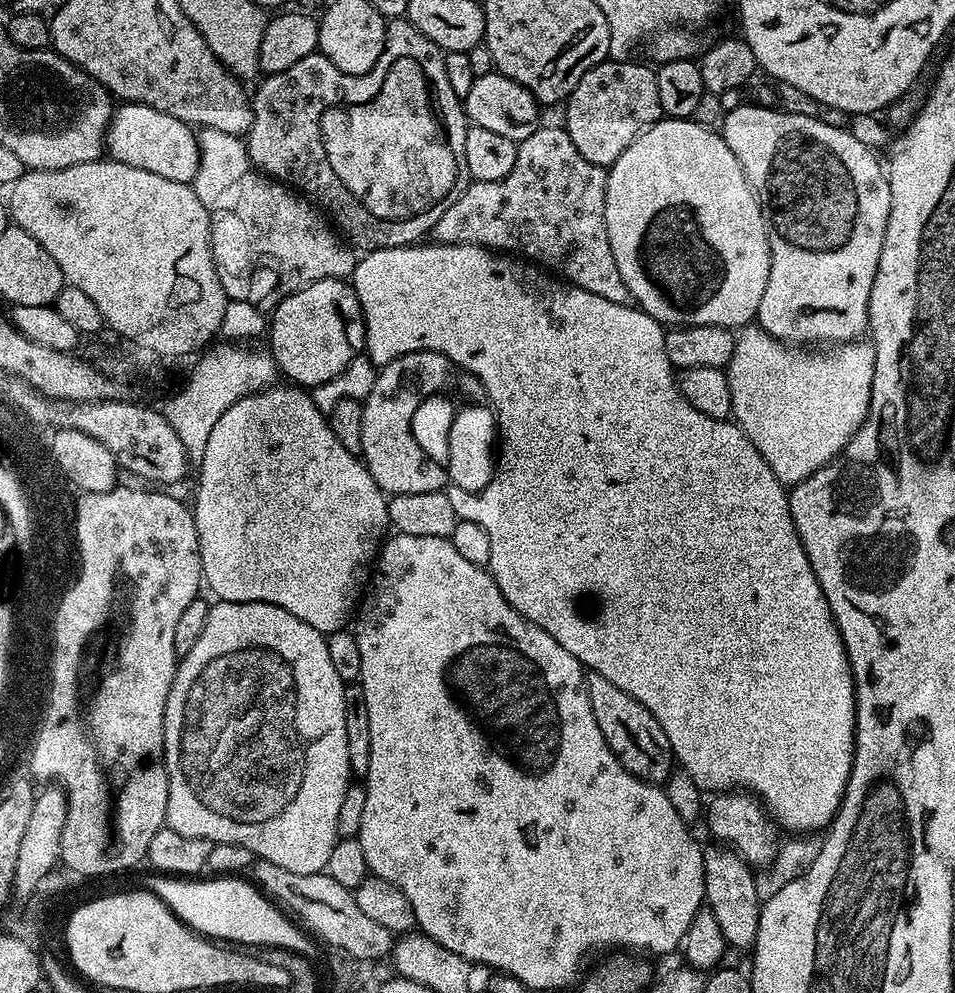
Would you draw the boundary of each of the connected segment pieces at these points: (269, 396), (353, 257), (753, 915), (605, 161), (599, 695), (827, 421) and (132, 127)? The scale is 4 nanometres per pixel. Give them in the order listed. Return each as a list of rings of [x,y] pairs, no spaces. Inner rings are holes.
[[[278,382],[271,388],[252,392],[249,396],[243,396],[241,400],[234,402],[226,410],[226,414],[222,414],[222,418],[214,422],[214,430],[210,430],[210,439],[206,441],[206,450],[202,454],[198,472],[200,472],[200,485],[194,488],[194,500],[196,496],[194,515],[200,543],[200,570],[207,591],[209,588],[216,595],[217,601],[266,602],[282,610],[290,610],[294,618],[302,618],[306,626],[314,626],[314,630],[325,634],[341,631],[347,625],[344,623],[347,620],[349,623],[353,619],[365,595],[374,561],[389,531],[389,497],[380,489],[378,482],[374,482],[363,459],[357,453],[346,450],[346,446],[342,446],[338,438],[334,438],[334,430],[330,430],[327,415],[316,408],[311,395],[303,387]]]
[[[259,170],[242,174],[242,178],[237,178],[219,196],[218,202],[210,206],[210,223],[212,260],[216,263],[216,273],[229,300],[250,302],[261,309],[271,310],[306,285],[326,278],[342,280],[351,277],[356,268],[357,253],[347,243],[340,244],[337,229],[299,191]]]
[[[720,842],[713,843],[713,845],[713,848],[710,846],[704,848],[704,899],[706,906],[714,914],[714,918],[718,918],[718,926],[722,926],[722,934],[726,938],[729,949],[751,949],[756,942],[762,907],[762,901],[756,889],[756,872],[753,865],[749,864],[735,848],[725,846]]]
[[[635,59],[603,60],[598,66],[586,70],[568,95],[563,127],[567,128],[570,140],[578,146],[578,152],[588,162],[610,166],[651,124],[661,119],[658,100],[656,72],[644,64],[635,64]]]
[[[588,672],[588,693],[590,694],[590,710],[594,710],[594,718],[598,721],[598,730],[602,730],[602,738],[610,746],[610,750],[618,758],[618,762],[630,774],[647,784],[663,785],[674,771],[672,747],[666,738],[666,730],[658,726],[658,718],[635,700],[626,690],[618,690],[610,678],[602,678],[602,674]]]
[[[748,326],[737,335],[734,358],[727,366],[732,416],[754,442],[758,454],[774,470],[785,486],[795,486],[844,451],[854,434],[864,425],[874,382],[876,347],[859,338],[841,343],[840,352],[799,352],[783,339],[775,338],[759,326]]]
[[[131,102],[121,103],[113,111],[108,121],[106,152],[111,159],[126,166],[138,166],[138,170],[150,170],[150,174],[187,185],[195,181],[200,165],[200,142],[193,125],[170,118],[162,110],[154,110],[154,106]]]

